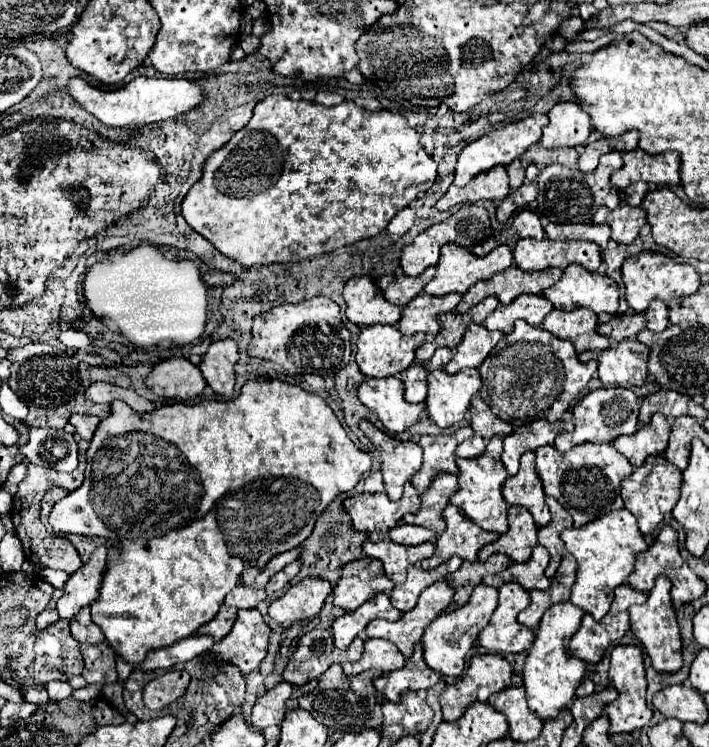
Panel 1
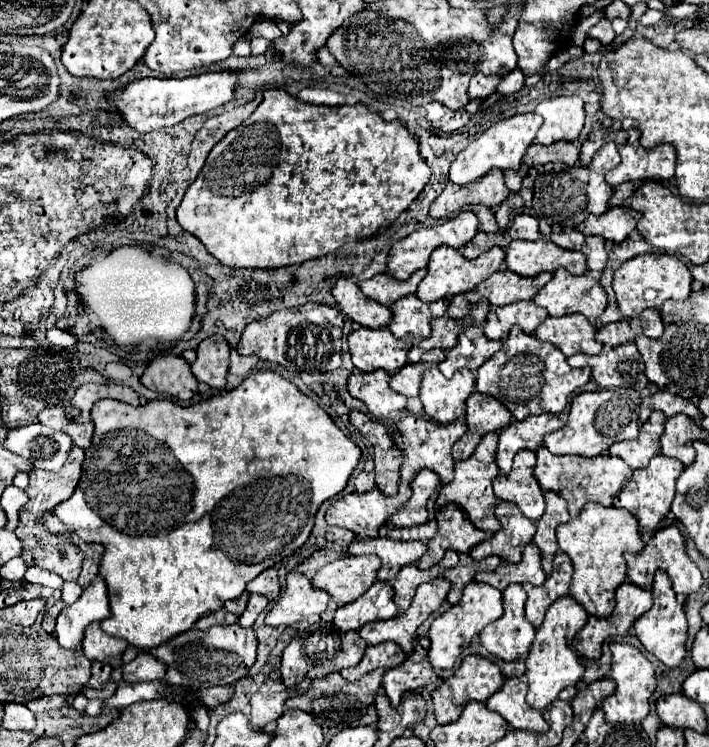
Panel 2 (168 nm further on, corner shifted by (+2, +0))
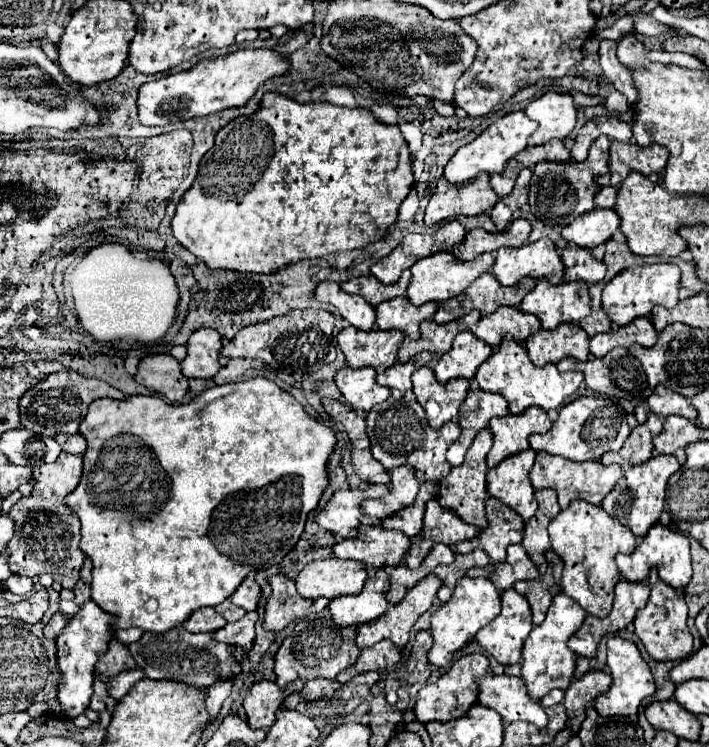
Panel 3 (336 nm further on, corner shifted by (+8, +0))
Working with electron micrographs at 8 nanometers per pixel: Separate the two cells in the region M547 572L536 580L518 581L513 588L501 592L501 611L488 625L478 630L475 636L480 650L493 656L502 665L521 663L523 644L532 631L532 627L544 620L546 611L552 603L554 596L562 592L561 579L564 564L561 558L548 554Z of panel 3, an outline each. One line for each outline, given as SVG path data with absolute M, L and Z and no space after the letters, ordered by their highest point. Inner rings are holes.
M548 554L547 572L536 580L518 581L514 589L526 598L530 606L533 626L541 624L554 596L562 592L561 579L564 564L561 558Z
M508 588L501 592L501 611L498 617L494 618L488 625L478 630L475 636L480 650L487 655L493 656L502 665L512 665L521 663L523 644L532 631L531 611L526 598L516 589Z

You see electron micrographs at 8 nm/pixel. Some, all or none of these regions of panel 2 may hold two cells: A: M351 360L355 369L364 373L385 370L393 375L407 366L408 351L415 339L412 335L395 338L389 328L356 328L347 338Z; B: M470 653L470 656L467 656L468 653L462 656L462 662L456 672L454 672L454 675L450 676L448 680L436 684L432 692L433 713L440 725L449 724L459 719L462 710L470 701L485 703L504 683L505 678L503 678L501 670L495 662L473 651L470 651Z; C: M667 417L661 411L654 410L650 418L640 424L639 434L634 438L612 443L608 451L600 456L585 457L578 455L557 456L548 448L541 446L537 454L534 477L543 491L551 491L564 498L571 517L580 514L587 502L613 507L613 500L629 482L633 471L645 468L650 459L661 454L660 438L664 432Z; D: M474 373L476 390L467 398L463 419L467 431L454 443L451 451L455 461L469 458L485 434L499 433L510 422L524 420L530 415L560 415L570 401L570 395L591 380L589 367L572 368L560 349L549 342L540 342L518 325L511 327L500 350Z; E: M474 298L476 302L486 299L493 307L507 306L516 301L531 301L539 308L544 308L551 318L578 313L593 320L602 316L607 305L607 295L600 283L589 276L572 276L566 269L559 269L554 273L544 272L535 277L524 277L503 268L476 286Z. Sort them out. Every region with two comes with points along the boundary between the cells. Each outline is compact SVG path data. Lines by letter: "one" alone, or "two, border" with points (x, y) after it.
A: one
B: one
C: two, border (607, 453), (619, 457), (633, 470)
D: two, border (475, 390), (487, 393), (499, 400), (507, 408), (513, 420)
E: two, border (553, 273), (533, 296), (531, 301)

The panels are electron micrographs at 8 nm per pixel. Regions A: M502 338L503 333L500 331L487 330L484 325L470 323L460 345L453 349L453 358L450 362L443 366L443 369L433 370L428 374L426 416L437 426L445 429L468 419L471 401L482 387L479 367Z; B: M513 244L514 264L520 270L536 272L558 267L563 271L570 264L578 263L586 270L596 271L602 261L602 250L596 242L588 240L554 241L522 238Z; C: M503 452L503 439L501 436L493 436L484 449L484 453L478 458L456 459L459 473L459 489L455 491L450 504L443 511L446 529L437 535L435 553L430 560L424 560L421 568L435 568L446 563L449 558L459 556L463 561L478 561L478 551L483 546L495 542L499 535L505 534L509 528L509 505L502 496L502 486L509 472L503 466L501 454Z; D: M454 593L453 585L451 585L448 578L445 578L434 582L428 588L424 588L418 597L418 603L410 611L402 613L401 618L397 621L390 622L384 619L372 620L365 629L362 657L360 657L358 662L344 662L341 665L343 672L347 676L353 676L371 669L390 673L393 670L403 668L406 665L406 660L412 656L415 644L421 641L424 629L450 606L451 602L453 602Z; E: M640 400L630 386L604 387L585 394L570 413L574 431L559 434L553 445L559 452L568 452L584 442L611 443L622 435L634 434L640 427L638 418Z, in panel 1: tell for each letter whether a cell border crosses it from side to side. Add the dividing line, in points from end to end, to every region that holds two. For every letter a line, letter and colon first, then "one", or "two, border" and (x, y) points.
A: two, border (442, 369), (449, 373), (455, 373), (466, 367), (478, 369)
B: one
C: two, border (450, 504), (455, 505), (483, 529), (496, 531), (499, 534)
D: two, border (364, 638), (376, 637), (385, 639), (407, 658)
E: one

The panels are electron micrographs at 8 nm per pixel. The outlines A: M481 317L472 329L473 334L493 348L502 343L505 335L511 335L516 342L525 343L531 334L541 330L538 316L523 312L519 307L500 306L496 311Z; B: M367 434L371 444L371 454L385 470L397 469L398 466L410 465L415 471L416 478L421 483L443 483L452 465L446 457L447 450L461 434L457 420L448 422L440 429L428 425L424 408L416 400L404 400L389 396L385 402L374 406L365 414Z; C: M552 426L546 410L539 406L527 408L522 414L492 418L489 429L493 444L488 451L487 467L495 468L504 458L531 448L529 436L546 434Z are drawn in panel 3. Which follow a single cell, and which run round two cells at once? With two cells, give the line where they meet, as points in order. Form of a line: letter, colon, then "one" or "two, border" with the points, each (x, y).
A: one
B: one
C: one

